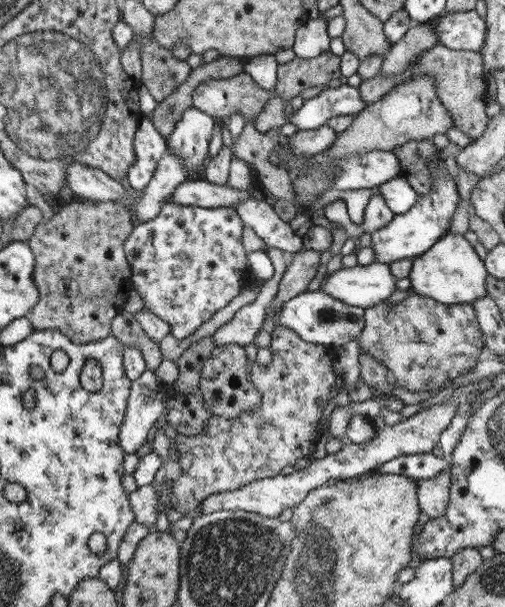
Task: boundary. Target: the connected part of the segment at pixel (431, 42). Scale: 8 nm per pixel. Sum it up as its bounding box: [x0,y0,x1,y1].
[381,17,441,75]

